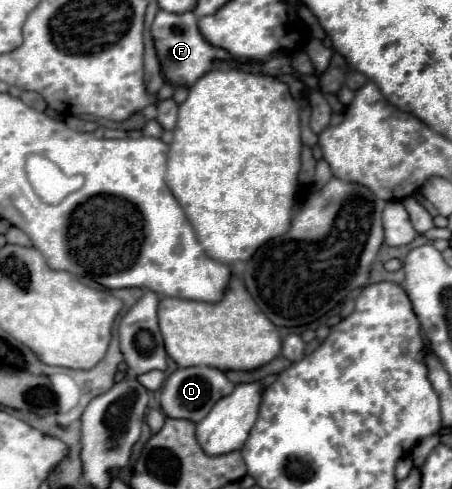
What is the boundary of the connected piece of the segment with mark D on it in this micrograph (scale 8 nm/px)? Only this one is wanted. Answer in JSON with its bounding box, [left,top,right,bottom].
[161,367,233,423]

